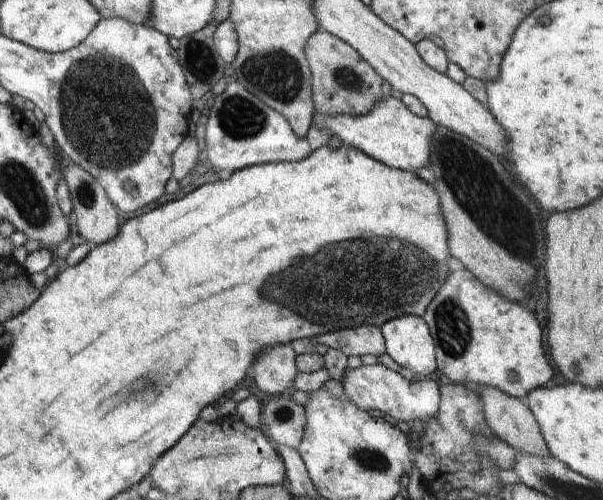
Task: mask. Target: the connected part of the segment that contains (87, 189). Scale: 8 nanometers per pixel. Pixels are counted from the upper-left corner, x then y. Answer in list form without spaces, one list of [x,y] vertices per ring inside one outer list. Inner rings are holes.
[[[65,161],[62,177],[67,182],[67,186],[72,198],[73,212],[77,218],[77,230],[79,234],[87,240],[87,243],[100,245],[109,240],[113,240],[119,234],[119,216],[115,205],[107,196],[105,189],[80,166],[69,161]]]

